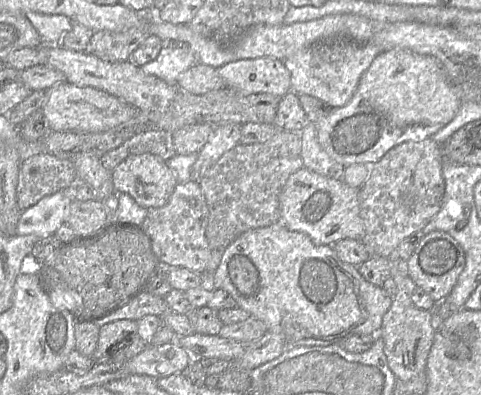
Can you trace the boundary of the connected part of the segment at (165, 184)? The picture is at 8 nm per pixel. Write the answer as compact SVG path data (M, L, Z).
M131 154L112 171L117 193L130 195L138 205L151 209L163 206L178 184L166 161L150 154Z

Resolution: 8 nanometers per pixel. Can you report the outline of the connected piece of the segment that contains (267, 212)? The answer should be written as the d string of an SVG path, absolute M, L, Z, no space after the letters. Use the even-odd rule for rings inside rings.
M279 130L271 139L258 144L238 144L224 153L199 179L199 184L209 210L206 238L210 250L210 259L202 274L204 278L212 276L217 270L226 248L244 232L271 226L281 222L280 194L289 177L303 167L302 144L298 132Z

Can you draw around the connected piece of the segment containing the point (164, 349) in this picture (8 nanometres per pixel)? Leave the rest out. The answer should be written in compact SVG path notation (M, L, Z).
M175 341L160 346L148 345L140 354L125 361L128 374L142 374L154 379L182 373L194 359Z

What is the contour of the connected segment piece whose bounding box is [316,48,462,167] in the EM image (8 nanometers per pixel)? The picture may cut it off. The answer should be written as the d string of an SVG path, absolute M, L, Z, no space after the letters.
M391 49L385 52L381 52L372 62L370 67L363 73L358 83L357 89L352 96L351 100L344 106L339 108L333 108L331 112L322 119L317 125L318 141L324 151L335 161L347 167L351 164L365 164L371 166L377 163L382 157L392 148L404 143L404 142L419 142L432 138L432 136L438 132L441 128L447 125L456 116L462 101L459 99L455 91L446 81L442 69L438 61L428 55L420 55L406 49Z

